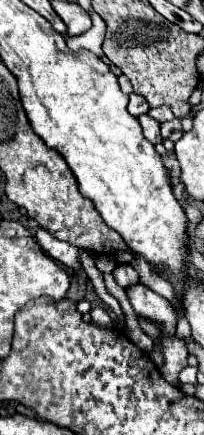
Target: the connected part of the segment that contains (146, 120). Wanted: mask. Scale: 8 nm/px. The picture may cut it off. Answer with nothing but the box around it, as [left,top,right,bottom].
[140,115,162,143]

